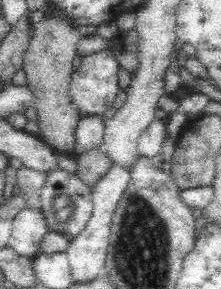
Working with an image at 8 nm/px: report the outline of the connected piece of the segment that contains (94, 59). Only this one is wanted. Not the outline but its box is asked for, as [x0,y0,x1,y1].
[69,48,120,114]

